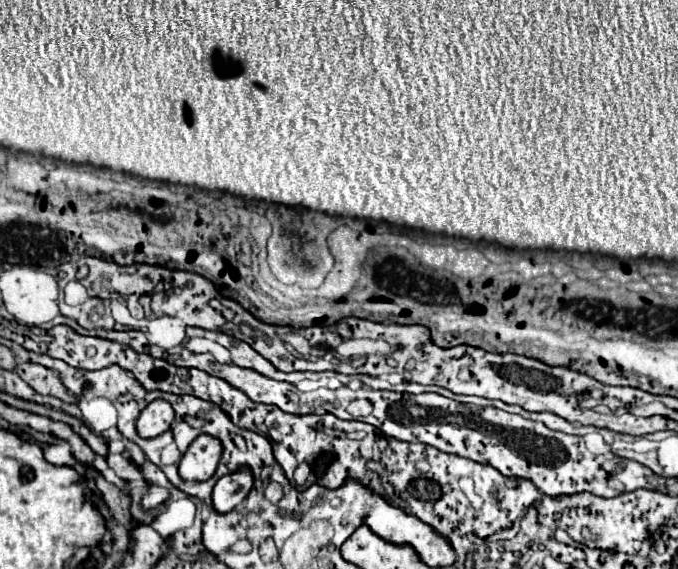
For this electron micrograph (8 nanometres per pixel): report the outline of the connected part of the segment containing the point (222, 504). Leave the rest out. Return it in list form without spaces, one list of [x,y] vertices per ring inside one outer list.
[[[239,469],[237,473],[221,477],[213,487],[213,509],[217,513],[229,513],[245,501],[251,485],[253,475],[249,469]]]

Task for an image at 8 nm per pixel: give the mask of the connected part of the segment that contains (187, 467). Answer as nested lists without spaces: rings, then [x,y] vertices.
[[[199,435],[181,457],[179,475],[183,481],[207,481],[213,477],[219,457],[221,457],[221,443],[211,435]]]

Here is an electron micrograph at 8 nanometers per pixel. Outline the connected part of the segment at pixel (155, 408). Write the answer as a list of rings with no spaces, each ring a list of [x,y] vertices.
[[[151,401],[139,415],[137,419],[137,433],[143,439],[151,439],[151,437],[159,437],[161,433],[165,433],[171,423],[173,423],[173,409],[167,401]]]

